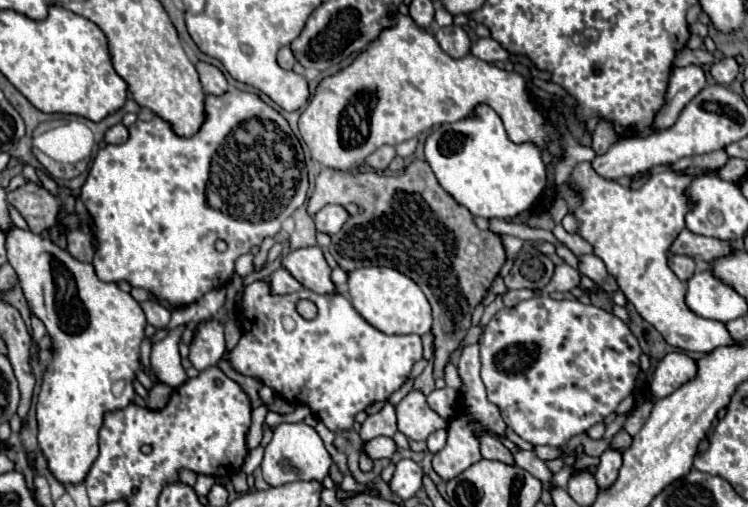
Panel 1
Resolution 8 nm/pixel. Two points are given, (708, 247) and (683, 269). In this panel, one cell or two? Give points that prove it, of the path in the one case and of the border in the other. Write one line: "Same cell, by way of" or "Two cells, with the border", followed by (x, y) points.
Two cells, with the border (670, 254), (689, 256), (690, 258), (693, 258), (695, 260), (695, 263), (697, 263), (699, 267)

